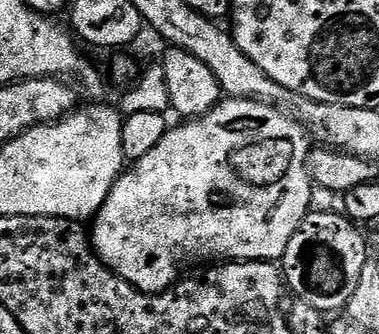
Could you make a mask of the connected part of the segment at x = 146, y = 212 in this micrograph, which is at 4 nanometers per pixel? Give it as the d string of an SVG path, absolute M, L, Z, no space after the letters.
M231 97L221 98L218 106L210 109L197 119L189 119L181 122L181 127L173 126L146 153L146 157L135 160L116 179L116 183L110 189L106 201L102 205L100 212L94 217L94 222L90 227L90 238L92 246L96 248L96 255L104 262L105 267L109 267L118 277L130 281L140 291L145 291L147 295L158 295L162 291L174 286L181 278L179 271L180 263L187 259L212 259L208 261L280 261L283 260L284 250L294 237L298 225L302 225L304 218L309 215L312 206L313 181L308 174L308 155L310 152L310 132L295 114L286 112L279 106L264 103L260 99L233 99Z

